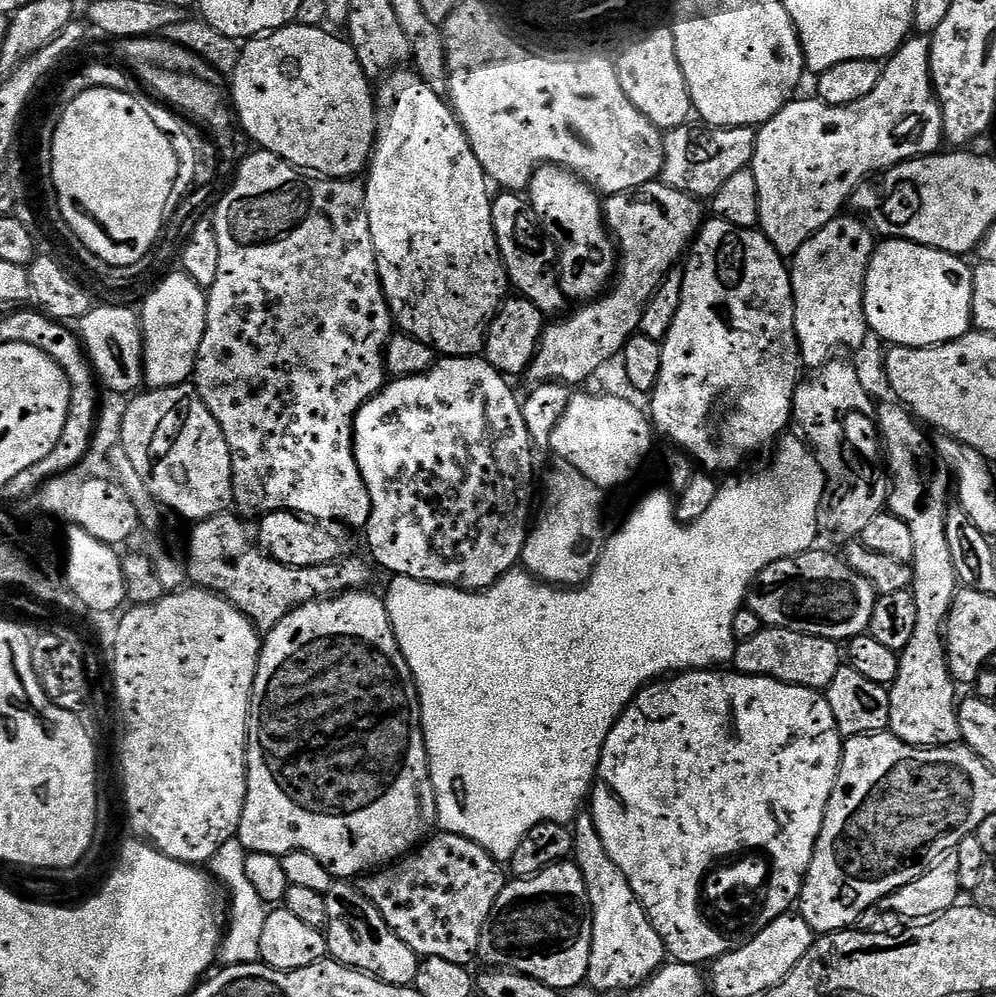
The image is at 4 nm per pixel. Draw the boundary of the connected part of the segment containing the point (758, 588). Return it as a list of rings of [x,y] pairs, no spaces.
[[[816,551],[799,552],[796,556],[787,556],[766,566],[766,570],[757,574],[751,588],[748,589],[746,606],[754,610],[761,625],[769,628],[794,630],[798,634],[810,634],[837,642],[847,642],[853,640],[855,636],[865,635],[878,595],[876,587],[866,578],[862,578],[862,574],[854,571],[847,560],[839,555],[836,557],[828,552]]]

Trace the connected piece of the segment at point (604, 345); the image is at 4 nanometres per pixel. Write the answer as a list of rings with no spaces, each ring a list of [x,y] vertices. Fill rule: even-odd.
[[[663,182],[647,184],[633,193],[614,194],[603,201],[605,225],[618,245],[618,275],[603,296],[577,307],[580,309],[573,316],[565,315],[545,327],[540,336],[540,345],[536,348],[536,357],[526,373],[527,379],[534,380],[532,382],[537,385],[557,383],[565,386],[584,386],[603,364],[610,363],[615,356],[617,359],[623,353],[629,338],[639,333],[644,308],[663,282],[664,275],[671,268],[677,267],[679,260],[676,259],[680,255],[681,259],[695,241],[696,233],[702,227],[700,204],[701,201],[697,197],[674,190]]]

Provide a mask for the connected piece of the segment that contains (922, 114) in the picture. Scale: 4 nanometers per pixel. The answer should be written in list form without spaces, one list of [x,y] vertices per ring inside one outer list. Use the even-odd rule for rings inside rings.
[[[913,35],[904,41],[896,53],[887,57],[878,86],[874,86],[866,98],[846,106],[830,106],[819,98],[793,98],[786,107],[778,110],[778,114],[774,114],[774,118],[759,125],[750,165],[754,182],[758,182],[758,228],[781,256],[793,256],[813,234],[826,226],[826,222],[841,215],[843,208],[840,207],[853,199],[856,189],[871,177],[868,176],[871,172],[880,174],[895,164],[903,164],[905,160],[915,160],[941,151],[940,144],[945,143],[944,123],[940,101],[932,88],[931,50],[932,41],[927,35]]]

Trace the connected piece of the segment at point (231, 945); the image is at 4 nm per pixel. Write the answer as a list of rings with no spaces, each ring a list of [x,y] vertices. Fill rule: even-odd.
[[[239,838],[227,840],[226,843],[212,855],[210,872],[217,881],[224,883],[232,905],[226,912],[226,935],[222,940],[219,959],[225,965],[255,964],[260,960],[260,947],[262,946],[262,926],[266,926],[266,918],[270,911],[269,905],[258,898],[254,886],[246,879],[246,858],[248,852],[242,846]]]

